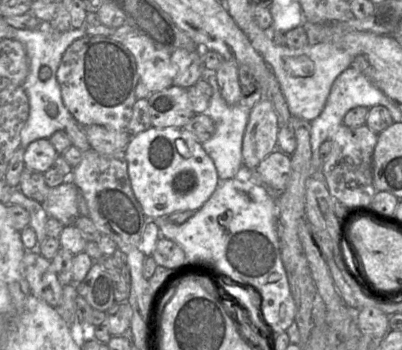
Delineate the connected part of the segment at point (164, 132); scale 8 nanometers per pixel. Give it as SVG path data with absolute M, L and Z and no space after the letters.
M152 126L131 137L125 157L133 193L149 220L166 219L175 212L199 210L220 183L214 162L202 143L183 128Z

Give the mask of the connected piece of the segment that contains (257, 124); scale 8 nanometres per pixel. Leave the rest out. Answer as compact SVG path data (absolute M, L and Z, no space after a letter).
M262 98L250 112L243 138L243 166L254 170L260 162L277 149L278 117L273 104Z

